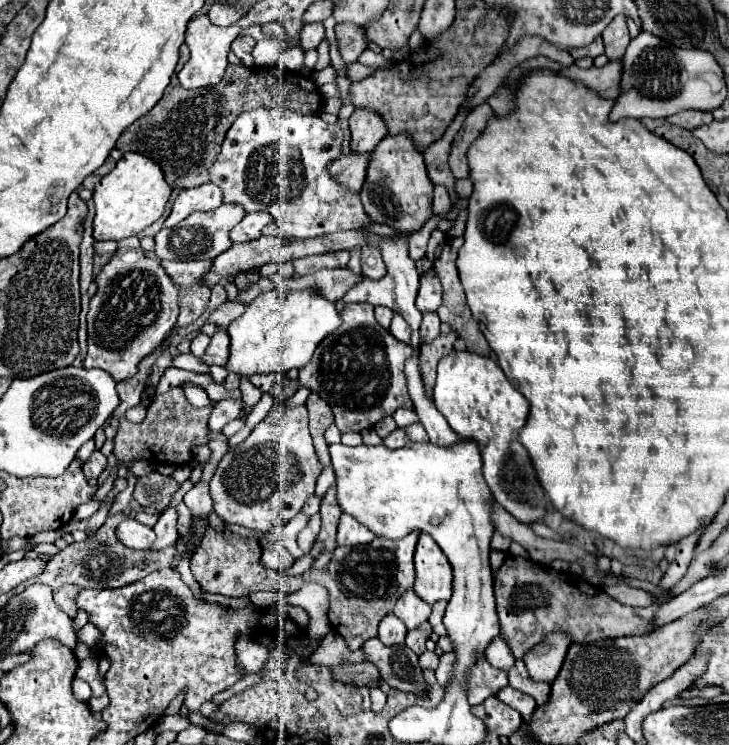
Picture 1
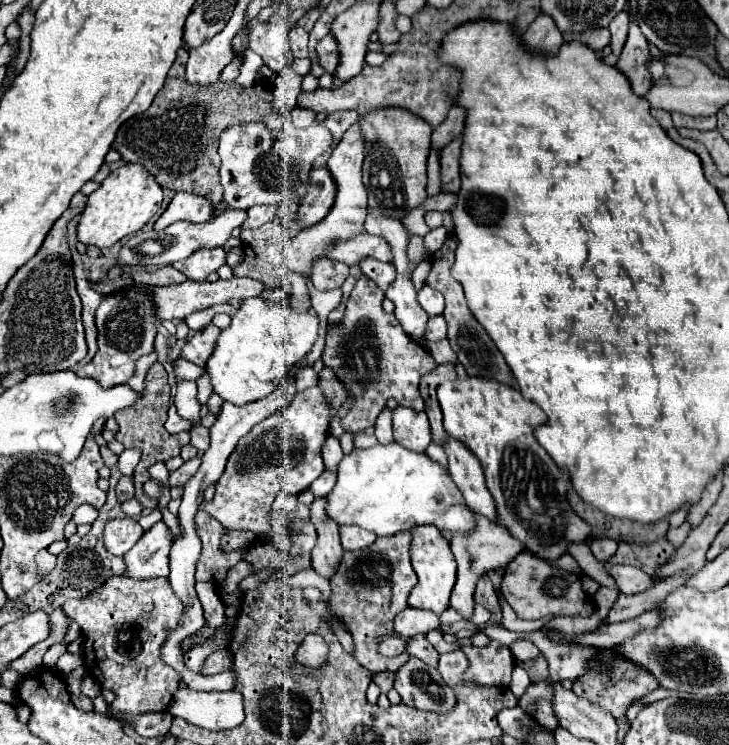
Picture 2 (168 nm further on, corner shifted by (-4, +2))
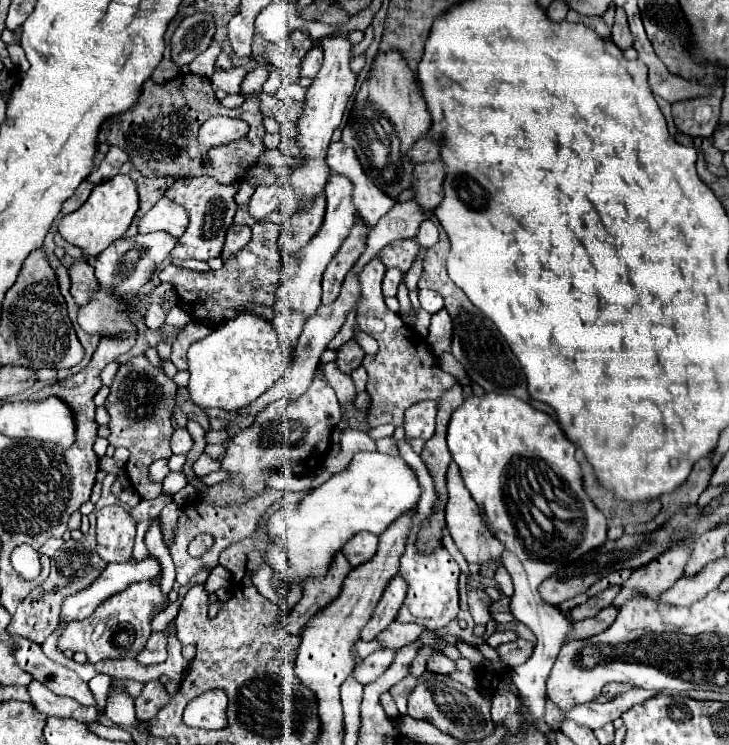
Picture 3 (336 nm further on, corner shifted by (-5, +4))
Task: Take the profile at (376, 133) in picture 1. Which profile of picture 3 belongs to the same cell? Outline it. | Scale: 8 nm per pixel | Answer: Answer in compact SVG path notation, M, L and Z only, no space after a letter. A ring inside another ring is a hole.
M331 173L327 177L325 197L327 197L327 213L325 213L325 221L321 229L303 249L299 249L293 257L285 259L281 265L281 287L277 291L277 301L273 305L275 311L299 309L305 313L305 317L311 317L315 313L315 309L321 305L321 275L327 263L337 253L337 249L341 247L343 239L347 239L351 227L359 219L357 207L353 203L353 183L345 175Z

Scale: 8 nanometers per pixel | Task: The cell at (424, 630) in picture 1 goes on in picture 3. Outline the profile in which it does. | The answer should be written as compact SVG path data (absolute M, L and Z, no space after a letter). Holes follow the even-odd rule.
M431 653L431 657L427 659L427 669L433 673L451 673L455 671L455 663L443 653Z

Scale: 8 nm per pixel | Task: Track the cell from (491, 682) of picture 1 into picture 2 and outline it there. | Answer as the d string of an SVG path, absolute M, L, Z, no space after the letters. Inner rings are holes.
M494 641L488 647L474 647L474 645L462 645L460 647L470 667L466 671L466 679L474 681L478 685L496 685L496 687L508 687L510 675L516 665L512 663L512 653L506 645L496 645Z

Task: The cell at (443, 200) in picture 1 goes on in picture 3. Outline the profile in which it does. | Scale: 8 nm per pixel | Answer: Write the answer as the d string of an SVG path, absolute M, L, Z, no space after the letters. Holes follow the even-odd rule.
M427 219L427 221L421 225L421 229L419 229L417 243L419 243L421 247L431 247L431 245L435 245L437 241L439 241L437 225L435 225L431 219Z

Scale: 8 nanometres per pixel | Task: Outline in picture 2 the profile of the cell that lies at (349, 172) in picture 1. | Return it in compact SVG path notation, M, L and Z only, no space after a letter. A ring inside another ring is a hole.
M326 167L314 169L310 173L308 195L302 199L302 205L298 207L296 213L296 223L300 225L300 229L322 221L334 203L334 195L336 195L336 185L332 181L330 171Z

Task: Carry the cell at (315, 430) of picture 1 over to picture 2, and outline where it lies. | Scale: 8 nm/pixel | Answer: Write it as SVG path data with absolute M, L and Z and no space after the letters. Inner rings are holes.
M322 369L320 371L320 389L324 391L324 395L326 395L326 399L330 401L330 405L334 407L334 413L338 413L338 409L340 409L340 405L344 403L344 399L346 399L346 389L344 389L344 385L342 385L342 381L338 379L338 377L334 377L334 371L332 369Z

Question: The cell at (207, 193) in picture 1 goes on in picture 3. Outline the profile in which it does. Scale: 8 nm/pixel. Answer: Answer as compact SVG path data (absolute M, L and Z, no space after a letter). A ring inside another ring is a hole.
M163 197L157 205L139 221L139 233L153 233L153 231L167 231L175 237L181 237L189 225L189 213L183 205Z

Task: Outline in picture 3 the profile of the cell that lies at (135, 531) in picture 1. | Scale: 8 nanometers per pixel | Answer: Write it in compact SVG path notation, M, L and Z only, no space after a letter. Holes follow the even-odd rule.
M111 505L97 511L97 553L103 561L127 561L135 541L135 519L121 507Z

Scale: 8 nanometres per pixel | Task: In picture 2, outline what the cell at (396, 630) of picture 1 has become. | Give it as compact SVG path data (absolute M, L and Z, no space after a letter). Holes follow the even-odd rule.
M388 635L380 645L378 645L378 653L384 657L398 657L402 651L406 649L404 639L396 637L396 635Z

